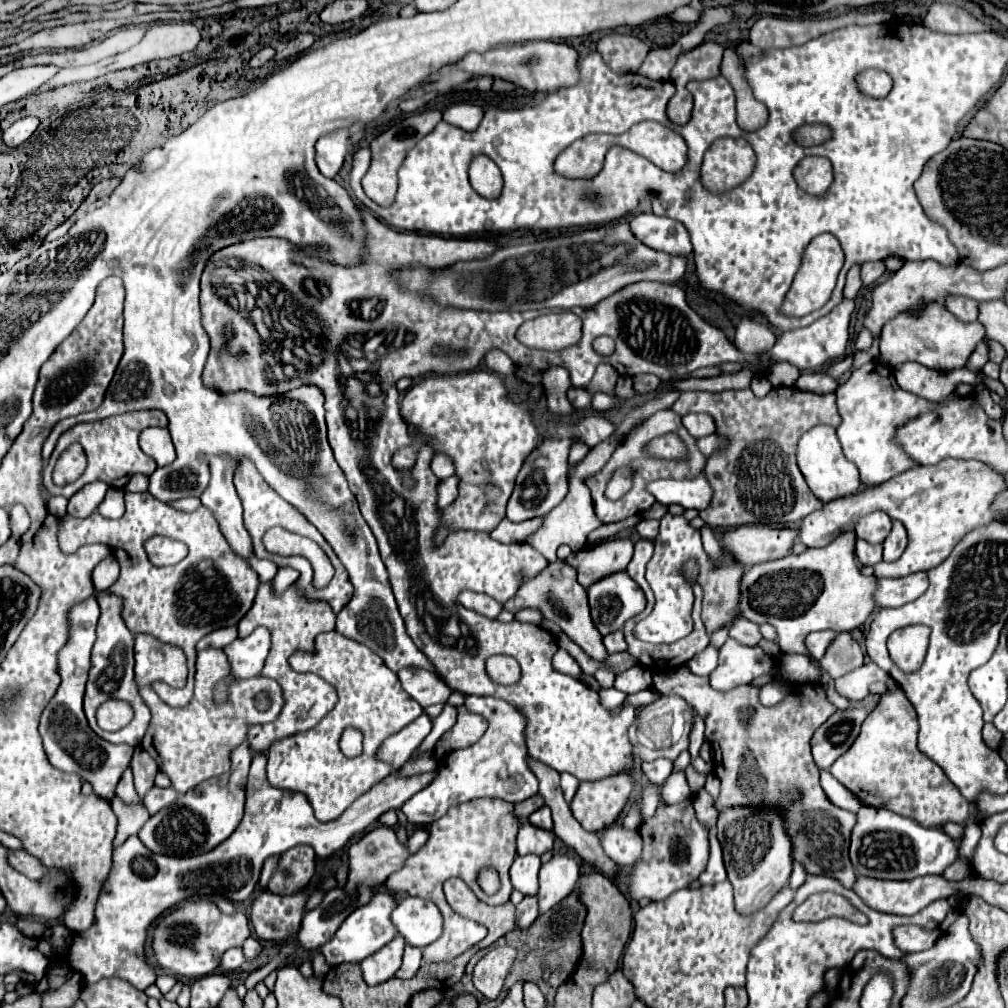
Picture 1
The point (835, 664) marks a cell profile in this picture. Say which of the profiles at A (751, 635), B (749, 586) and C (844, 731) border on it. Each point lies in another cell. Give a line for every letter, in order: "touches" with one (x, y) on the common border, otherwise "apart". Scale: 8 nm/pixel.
A: apart
B: touches (824, 669)
C: apart

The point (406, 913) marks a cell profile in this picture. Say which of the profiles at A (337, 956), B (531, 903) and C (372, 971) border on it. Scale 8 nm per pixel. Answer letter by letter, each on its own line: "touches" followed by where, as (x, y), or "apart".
A: touches (390, 916)
B: apart
C: touches (403, 937)

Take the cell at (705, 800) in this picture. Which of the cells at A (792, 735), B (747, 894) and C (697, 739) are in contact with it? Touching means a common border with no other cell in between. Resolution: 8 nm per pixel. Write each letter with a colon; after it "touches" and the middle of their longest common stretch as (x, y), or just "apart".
A: touches (714, 806)
B: touches (717, 819)
C: apart

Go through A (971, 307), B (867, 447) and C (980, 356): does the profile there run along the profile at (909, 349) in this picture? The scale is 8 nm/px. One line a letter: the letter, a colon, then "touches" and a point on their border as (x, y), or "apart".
A: touches (956, 316)
B: touches (884, 364)
C: touches (971, 353)

